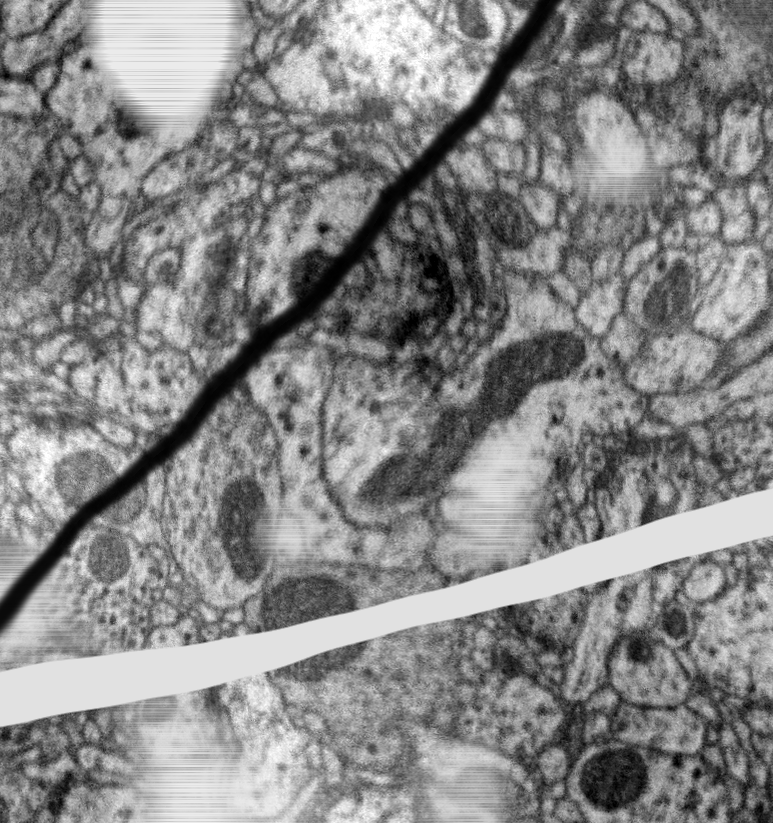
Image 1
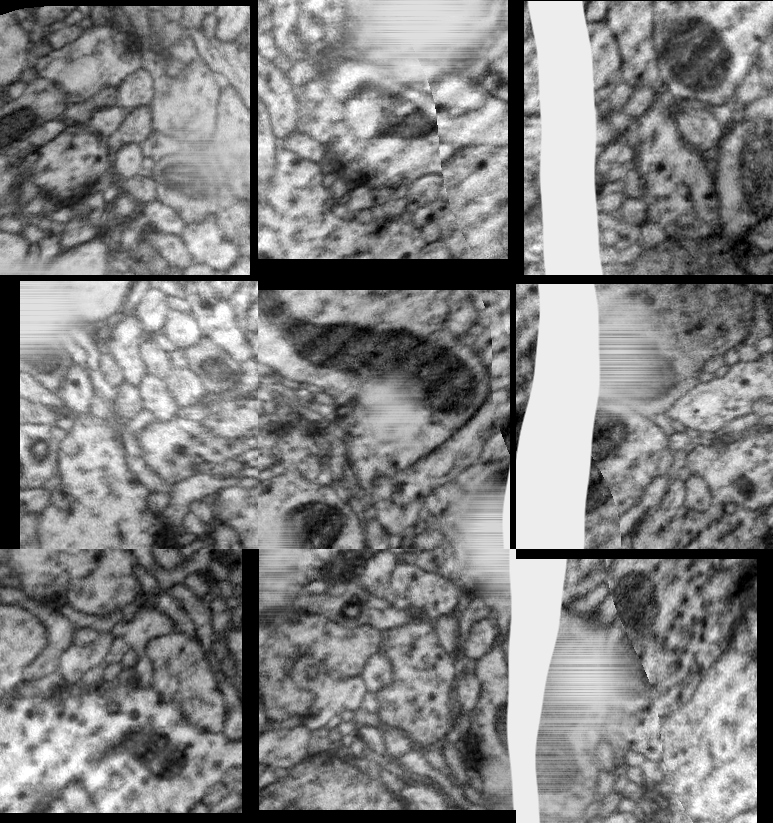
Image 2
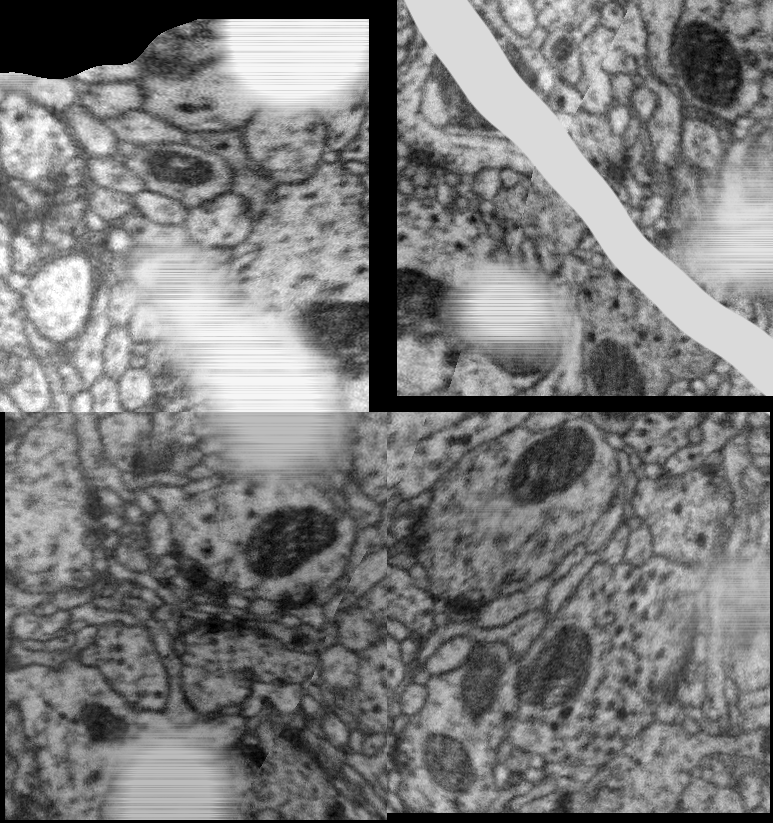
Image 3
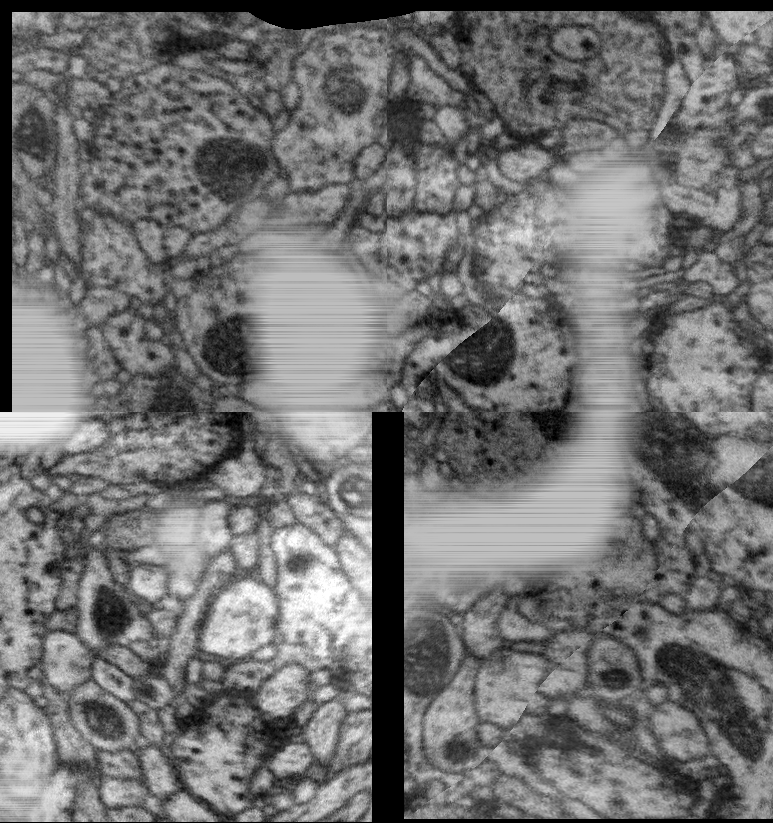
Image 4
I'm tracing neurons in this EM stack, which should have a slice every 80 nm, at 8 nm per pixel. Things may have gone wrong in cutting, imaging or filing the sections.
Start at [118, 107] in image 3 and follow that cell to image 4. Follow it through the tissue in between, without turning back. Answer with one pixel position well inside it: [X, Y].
[114, 792]

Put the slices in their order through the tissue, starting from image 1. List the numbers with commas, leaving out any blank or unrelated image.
1, 2, 3, 4

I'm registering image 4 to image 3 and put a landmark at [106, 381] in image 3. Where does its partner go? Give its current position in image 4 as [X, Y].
[210, 535]

